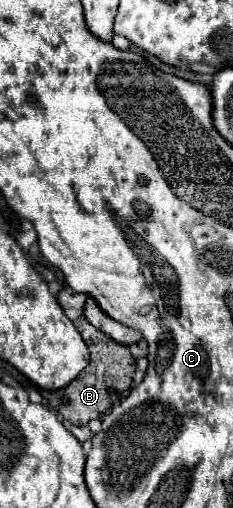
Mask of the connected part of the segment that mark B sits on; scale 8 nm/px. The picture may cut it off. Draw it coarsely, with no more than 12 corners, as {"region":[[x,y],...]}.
{"region":[[85,317],[91,363],[55,391],[73,425],[101,419],[129,391],[135,359]]}

